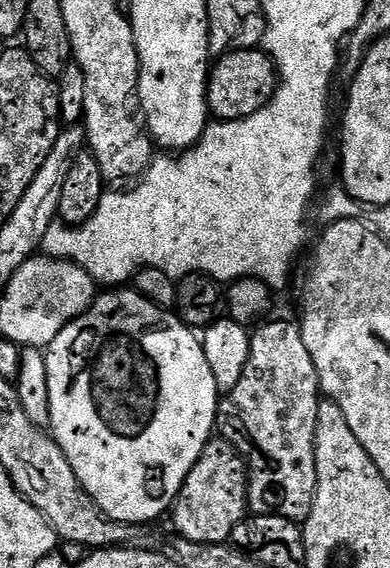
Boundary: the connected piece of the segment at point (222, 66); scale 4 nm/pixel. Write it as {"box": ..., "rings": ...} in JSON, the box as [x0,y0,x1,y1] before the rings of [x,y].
{"box":[206,48,278,122],"rings":[[[234,48],[221,55],[213,63],[206,84],[206,105],[215,119],[224,122],[235,122],[238,118],[247,118],[272,100],[278,89],[278,72],[274,62],[265,49],[242,50]]]}

